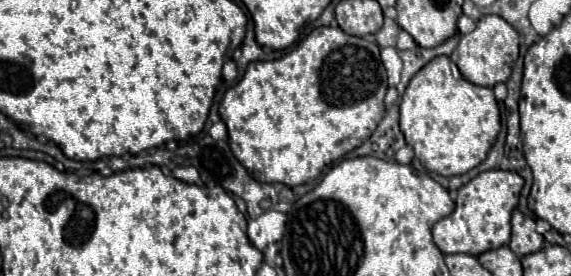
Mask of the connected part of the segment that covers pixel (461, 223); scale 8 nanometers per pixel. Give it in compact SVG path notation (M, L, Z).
M487 170L467 182L455 199L455 210L433 226L433 240L443 254L479 256L485 250L509 244L511 212L519 202L523 178L509 170Z

